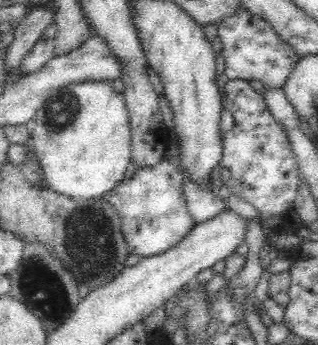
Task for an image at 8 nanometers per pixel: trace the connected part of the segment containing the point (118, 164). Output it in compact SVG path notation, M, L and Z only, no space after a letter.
M88 81L71 84L50 94L38 110L36 126L31 133L32 145L44 171L46 188L69 198L100 198L124 178L131 161L131 128L123 94L112 89L108 81Z

